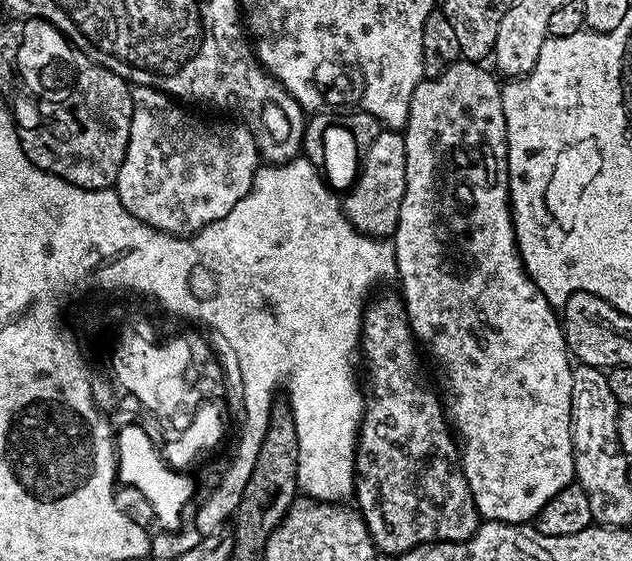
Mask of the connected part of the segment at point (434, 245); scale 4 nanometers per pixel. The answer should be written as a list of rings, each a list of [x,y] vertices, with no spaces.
[[[460,60],[454,62],[449,68],[445,68],[445,72],[441,72],[436,78],[424,77],[423,81],[417,84],[417,88],[413,92],[411,103],[409,104],[407,124],[402,131],[402,136],[405,140],[405,196],[401,200],[401,212],[399,213],[397,228],[393,235],[393,249],[395,252],[397,282],[399,278],[400,284],[403,285],[401,297],[404,308],[407,310],[408,324],[411,326],[414,337],[421,343],[422,349],[424,351],[427,349],[428,352],[435,357],[435,362],[439,365],[440,372],[443,373],[443,390],[441,386],[443,409],[446,413],[448,423],[450,423],[454,433],[457,435],[457,445],[461,451],[461,461],[463,464],[463,475],[469,484],[469,492],[473,496],[475,506],[479,509],[480,519],[488,522],[527,524],[539,515],[541,508],[545,508],[545,504],[549,504],[549,500],[553,500],[553,496],[557,496],[557,492],[561,492],[561,488],[572,485],[575,476],[575,445],[571,442],[571,389],[573,388],[571,371],[573,369],[573,362],[569,357],[567,339],[563,336],[560,315],[557,313],[556,307],[551,306],[549,300],[545,300],[545,296],[537,288],[537,284],[527,275],[527,267],[523,265],[523,257],[519,254],[519,245],[515,242],[515,225],[511,222],[511,200],[507,193],[507,133],[505,132],[506,122],[503,112],[503,90],[501,89],[500,79],[496,77],[490,69],[487,71],[485,67],[486,65],[477,62]]]

